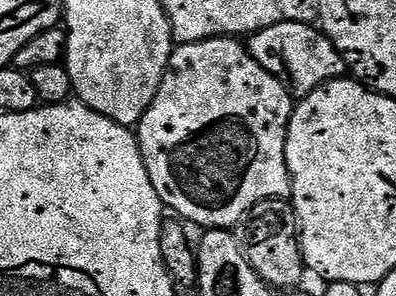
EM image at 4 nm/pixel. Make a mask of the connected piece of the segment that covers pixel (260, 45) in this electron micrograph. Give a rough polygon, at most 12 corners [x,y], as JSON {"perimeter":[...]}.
{"perimeter":[[313,23],[249,37],[252,58],[298,98],[345,77],[344,58]]}

